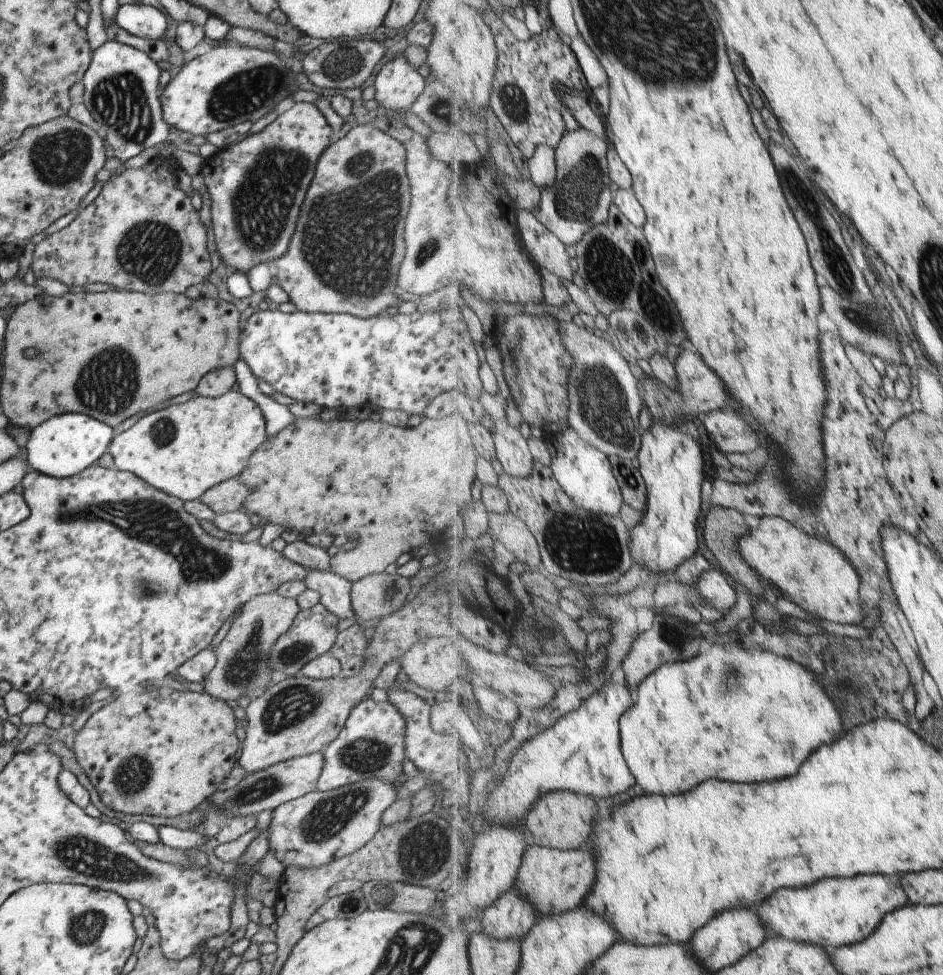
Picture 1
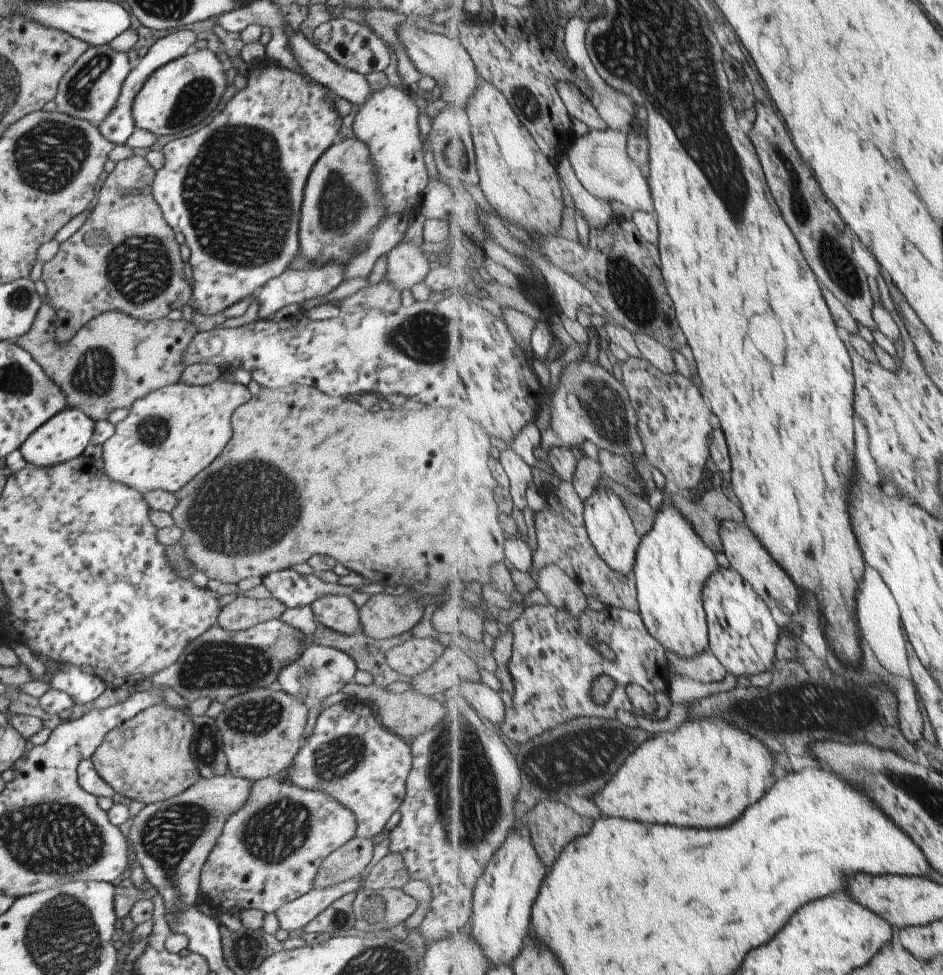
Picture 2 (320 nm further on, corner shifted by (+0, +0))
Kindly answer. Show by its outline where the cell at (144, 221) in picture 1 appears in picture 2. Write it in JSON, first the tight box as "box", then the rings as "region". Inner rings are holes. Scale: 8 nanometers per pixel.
{"box":[40,155,191,344],"region":[[[138,155],[115,163],[115,168],[97,188],[97,204],[87,214],[85,222],[67,240],[59,243],[55,256],[43,264],[40,280],[45,284],[45,296],[41,302],[55,310],[56,328],[52,337],[55,344],[69,342],[91,318],[106,311],[117,310],[131,318],[157,320],[190,302],[191,284],[185,280],[182,271],[184,264],[175,234],[151,195],[154,176],[147,160]]]}

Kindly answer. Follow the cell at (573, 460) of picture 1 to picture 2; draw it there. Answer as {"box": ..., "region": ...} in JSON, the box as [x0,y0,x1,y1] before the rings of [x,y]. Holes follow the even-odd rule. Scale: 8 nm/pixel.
{"box":[584,480,641,576],"region":[[[600,480],[585,499],[584,507],[587,532],[599,554],[613,570],[617,570],[625,576],[634,574],[635,554],[641,544],[641,538],[639,538],[637,528],[635,528],[627,508],[623,506],[623,500],[619,498],[619,494],[615,494],[615,490],[611,490],[611,488],[605,488]]]}

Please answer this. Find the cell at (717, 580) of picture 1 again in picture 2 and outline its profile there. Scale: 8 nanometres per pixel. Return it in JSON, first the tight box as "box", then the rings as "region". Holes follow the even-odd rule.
{"box":[703,567,779,677],"region":[[[732,567],[720,568],[707,580],[703,599],[710,628],[710,649],[726,671],[735,677],[772,671],[779,626],[755,588]]]}

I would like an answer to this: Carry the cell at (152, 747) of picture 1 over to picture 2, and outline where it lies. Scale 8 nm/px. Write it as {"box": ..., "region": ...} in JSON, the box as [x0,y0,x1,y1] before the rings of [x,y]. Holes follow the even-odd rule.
{"box":[89,702,200,805],"region":[[[163,702],[153,704],[111,728],[89,760],[99,778],[115,793],[145,805],[163,802],[200,778],[195,760],[191,760],[194,732],[195,724],[182,710]]]}

